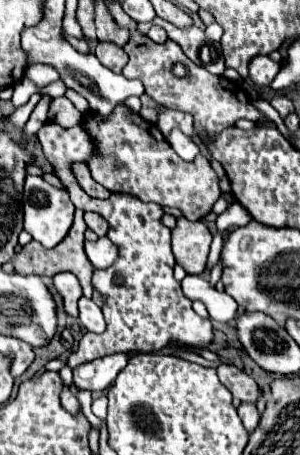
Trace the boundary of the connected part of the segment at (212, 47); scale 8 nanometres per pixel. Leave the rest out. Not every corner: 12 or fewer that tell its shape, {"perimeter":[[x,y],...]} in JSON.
{"perimeter":[[162,18],[139,23],[147,35],[158,24],[184,54],[212,74],[224,72],[218,42],[204,36],[202,28],[176,28]]}

